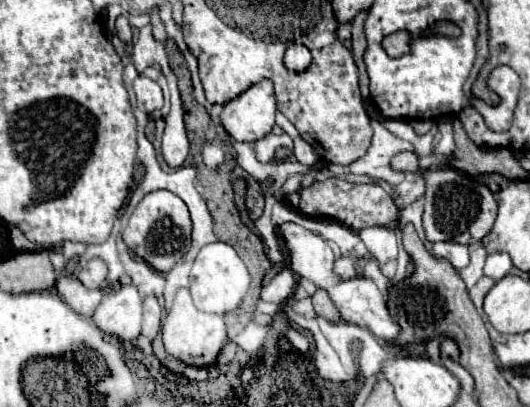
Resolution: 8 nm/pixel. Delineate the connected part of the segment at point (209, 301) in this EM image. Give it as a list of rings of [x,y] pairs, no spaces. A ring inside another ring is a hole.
[[[212,242],[198,252],[190,272],[190,292],[196,308],[200,308],[202,312],[212,312],[222,316],[238,308],[248,290],[248,284],[250,284],[248,270],[232,246],[224,242]]]

